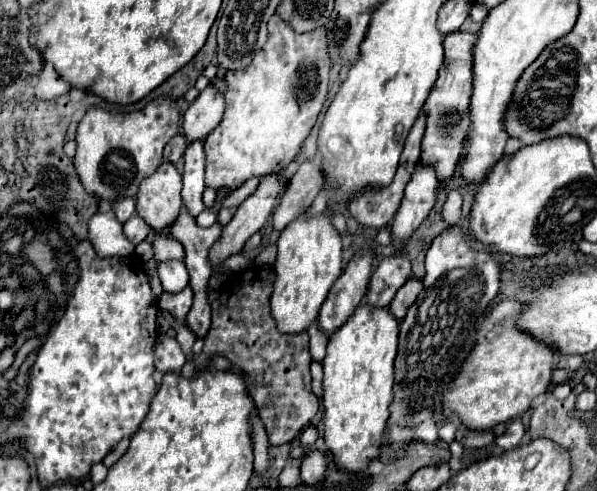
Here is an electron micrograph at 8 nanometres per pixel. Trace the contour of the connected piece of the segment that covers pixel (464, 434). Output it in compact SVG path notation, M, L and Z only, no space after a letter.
M458 427L456 431L456 441L462 443L464 447L486 447L490 443L494 443L494 433L492 431L470 431L466 427Z

